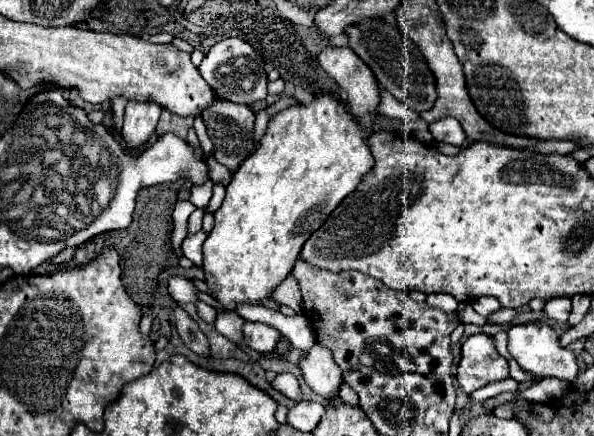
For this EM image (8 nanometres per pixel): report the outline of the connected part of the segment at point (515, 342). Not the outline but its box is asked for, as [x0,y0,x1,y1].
[508,322,578,382]

